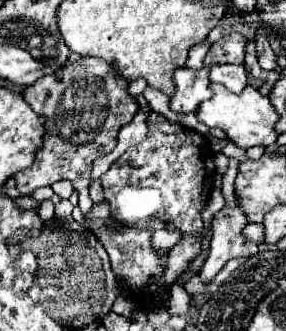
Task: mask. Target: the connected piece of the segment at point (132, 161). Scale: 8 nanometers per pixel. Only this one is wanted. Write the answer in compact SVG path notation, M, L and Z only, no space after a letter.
M150 112L146 138L128 148L102 174L104 198L116 222L144 230L178 230L182 234L202 234L202 210L210 198L216 176L210 140L186 126L170 124L162 114Z

